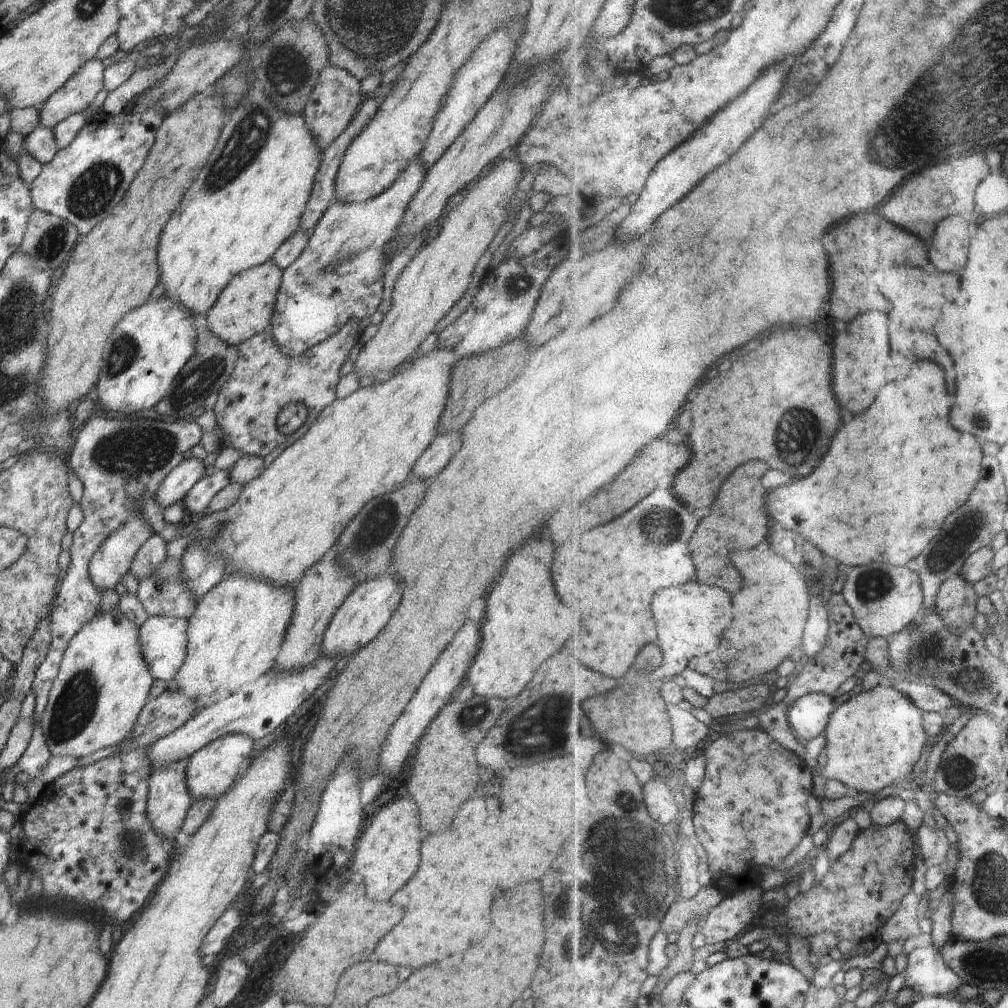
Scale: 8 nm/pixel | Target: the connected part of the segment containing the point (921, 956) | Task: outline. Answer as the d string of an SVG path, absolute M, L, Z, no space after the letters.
M938 947L916 948L908 956L906 971L907 982L913 992L923 996L953 996L960 984L965 984L962 978L956 980L957 973L946 964L940 955Z

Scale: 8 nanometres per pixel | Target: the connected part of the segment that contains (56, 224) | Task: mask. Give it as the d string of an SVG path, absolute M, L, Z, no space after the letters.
M34 208L19 252L30 254L38 270L54 272L72 256L76 240L78 232L70 222Z

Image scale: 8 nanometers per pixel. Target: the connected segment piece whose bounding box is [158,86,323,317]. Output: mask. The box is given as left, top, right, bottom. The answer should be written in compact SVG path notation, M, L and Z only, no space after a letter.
M254 86L232 112L230 122L224 126L222 136L194 180L194 186L184 194L178 210L160 234L158 268L168 298L174 298L194 314L204 317L234 276L271 261L278 248L301 226L322 158L323 151L316 146L316 138L303 114L276 110L276 104Z

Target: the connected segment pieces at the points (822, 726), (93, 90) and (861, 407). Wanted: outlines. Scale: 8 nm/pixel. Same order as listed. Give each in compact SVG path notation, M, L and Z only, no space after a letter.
M811 693L800 698L788 710L790 726L799 740L812 741L827 733L828 726L838 706L834 698L823 693Z
M93 59L86 62L80 70L78 70L76 74L64 84L64 86L62 86L57 92L54 92L54 94L45 101L42 110L39 111L41 127L53 130L56 124L66 120L68 116L86 112L90 104L94 102L94 99L104 87L104 71L104 64L99 59Z
M868 312L850 324L848 332L838 336L836 348L836 394L842 406L854 414L866 412L880 390L888 384L886 360L890 358L890 316L884 312Z

